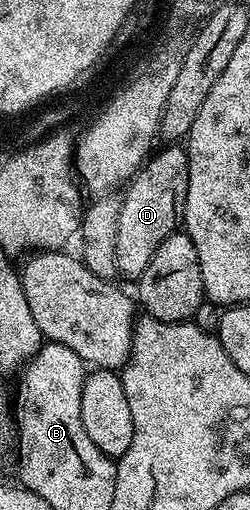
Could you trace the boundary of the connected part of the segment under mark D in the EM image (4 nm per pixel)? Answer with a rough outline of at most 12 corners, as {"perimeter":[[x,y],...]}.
{"perimeter":[[171,143],[131,178],[116,271],[138,279],[180,228],[186,148]]}

